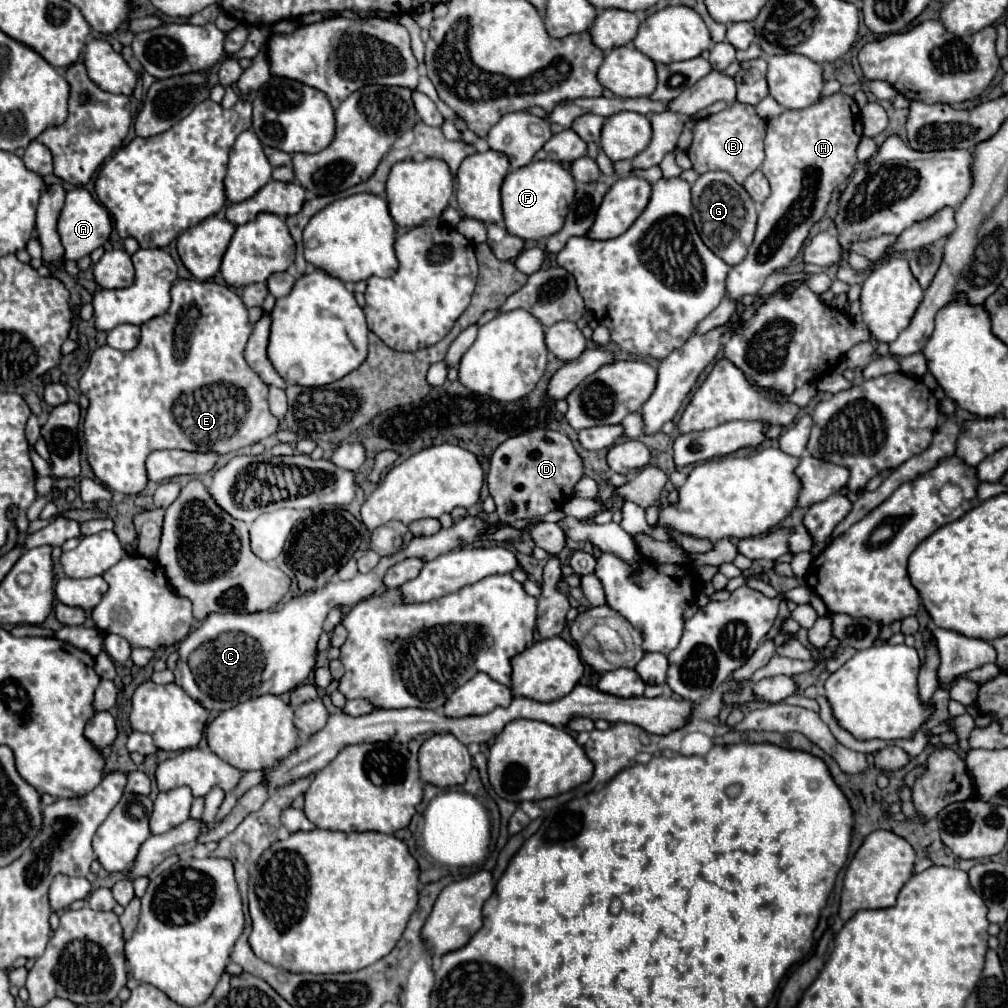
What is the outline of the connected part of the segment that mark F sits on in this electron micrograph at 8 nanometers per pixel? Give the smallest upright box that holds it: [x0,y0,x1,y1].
[501,160,575,240]

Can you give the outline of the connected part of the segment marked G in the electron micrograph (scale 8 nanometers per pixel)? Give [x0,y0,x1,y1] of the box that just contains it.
[691,170,757,266]

